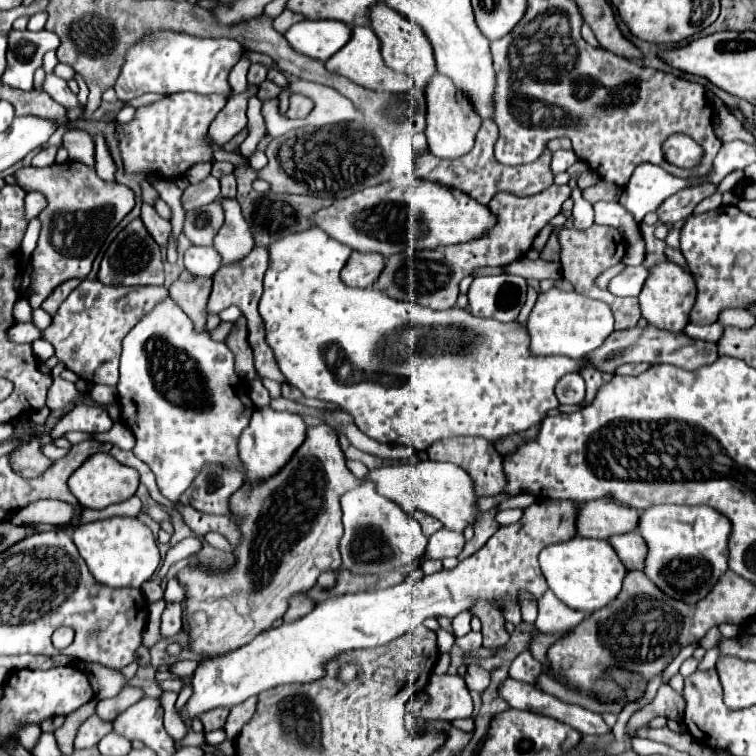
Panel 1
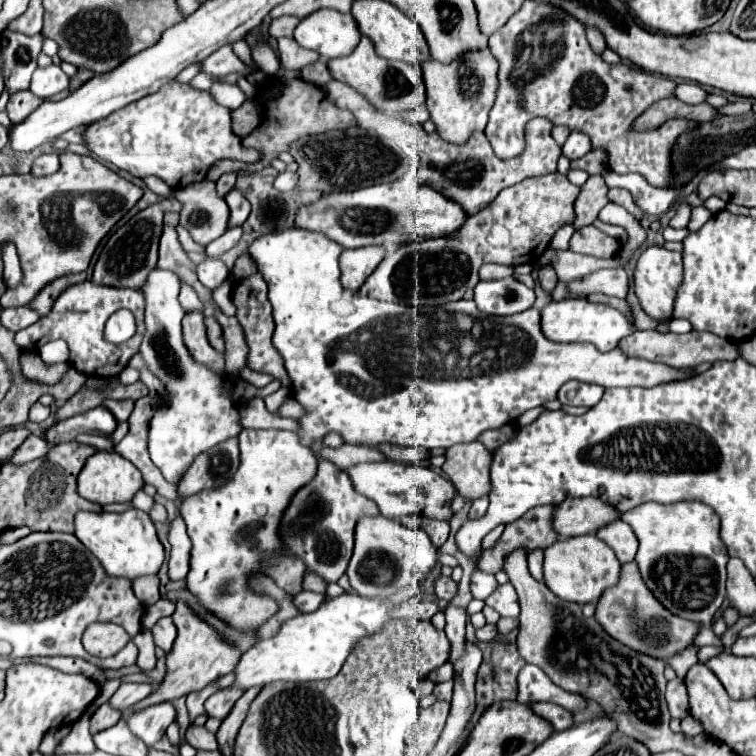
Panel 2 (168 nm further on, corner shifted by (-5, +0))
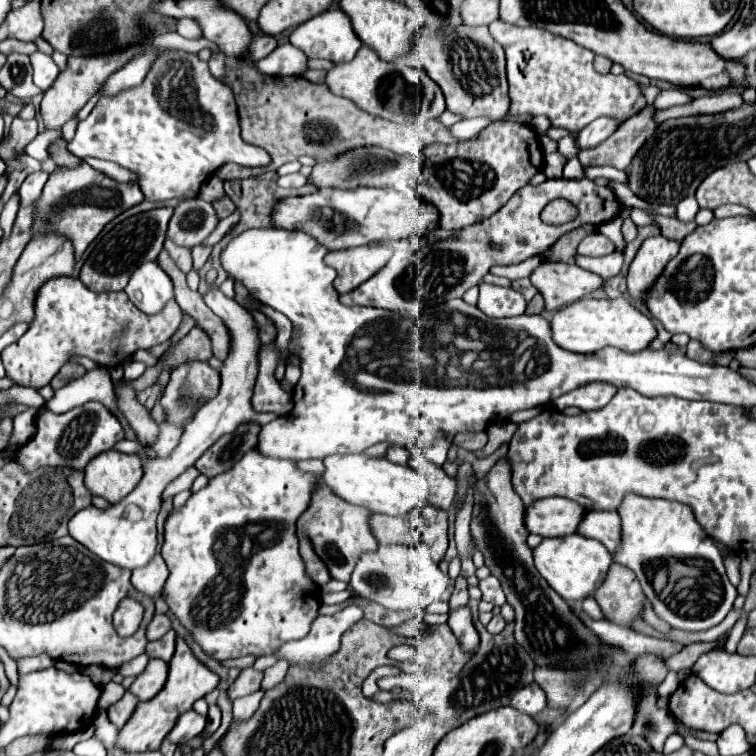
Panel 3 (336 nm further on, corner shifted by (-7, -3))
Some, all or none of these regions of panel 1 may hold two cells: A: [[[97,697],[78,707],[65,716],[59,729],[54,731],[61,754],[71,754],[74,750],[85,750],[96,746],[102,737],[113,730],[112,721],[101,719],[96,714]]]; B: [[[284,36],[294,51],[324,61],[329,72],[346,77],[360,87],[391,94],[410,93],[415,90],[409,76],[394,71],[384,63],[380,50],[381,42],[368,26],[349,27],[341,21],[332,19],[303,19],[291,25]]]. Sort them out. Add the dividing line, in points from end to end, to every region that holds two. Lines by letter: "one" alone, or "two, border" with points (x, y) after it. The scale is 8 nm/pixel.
A: two, border (95, 714), (89, 716), (78, 727), (73, 741), (74, 749)
B: two, border (352, 27), (348, 40), (324, 62)

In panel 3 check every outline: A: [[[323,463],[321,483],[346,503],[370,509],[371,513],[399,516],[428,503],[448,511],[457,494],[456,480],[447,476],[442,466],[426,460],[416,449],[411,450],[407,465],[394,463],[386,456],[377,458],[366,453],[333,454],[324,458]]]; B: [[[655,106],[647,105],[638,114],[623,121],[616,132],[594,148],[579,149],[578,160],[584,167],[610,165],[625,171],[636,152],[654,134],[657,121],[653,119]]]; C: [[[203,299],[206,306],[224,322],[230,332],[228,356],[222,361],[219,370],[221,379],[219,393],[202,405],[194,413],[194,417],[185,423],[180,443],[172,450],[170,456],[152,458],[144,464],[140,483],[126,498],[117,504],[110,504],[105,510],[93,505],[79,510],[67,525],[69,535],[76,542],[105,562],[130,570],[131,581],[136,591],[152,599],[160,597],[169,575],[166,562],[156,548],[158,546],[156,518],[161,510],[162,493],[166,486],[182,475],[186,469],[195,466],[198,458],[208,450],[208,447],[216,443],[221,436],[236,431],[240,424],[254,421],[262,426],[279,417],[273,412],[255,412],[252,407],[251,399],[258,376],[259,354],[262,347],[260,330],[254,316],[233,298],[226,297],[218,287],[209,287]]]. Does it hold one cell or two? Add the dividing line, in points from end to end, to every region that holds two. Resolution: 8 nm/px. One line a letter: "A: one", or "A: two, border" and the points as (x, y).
A: two, border (406, 465), (409, 465), (426, 477), (426, 484), (428, 486), (426, 499), (429, 502)
B: one
C: two, border (158, 552), (144, 566), (135, 567), (131, 571)

